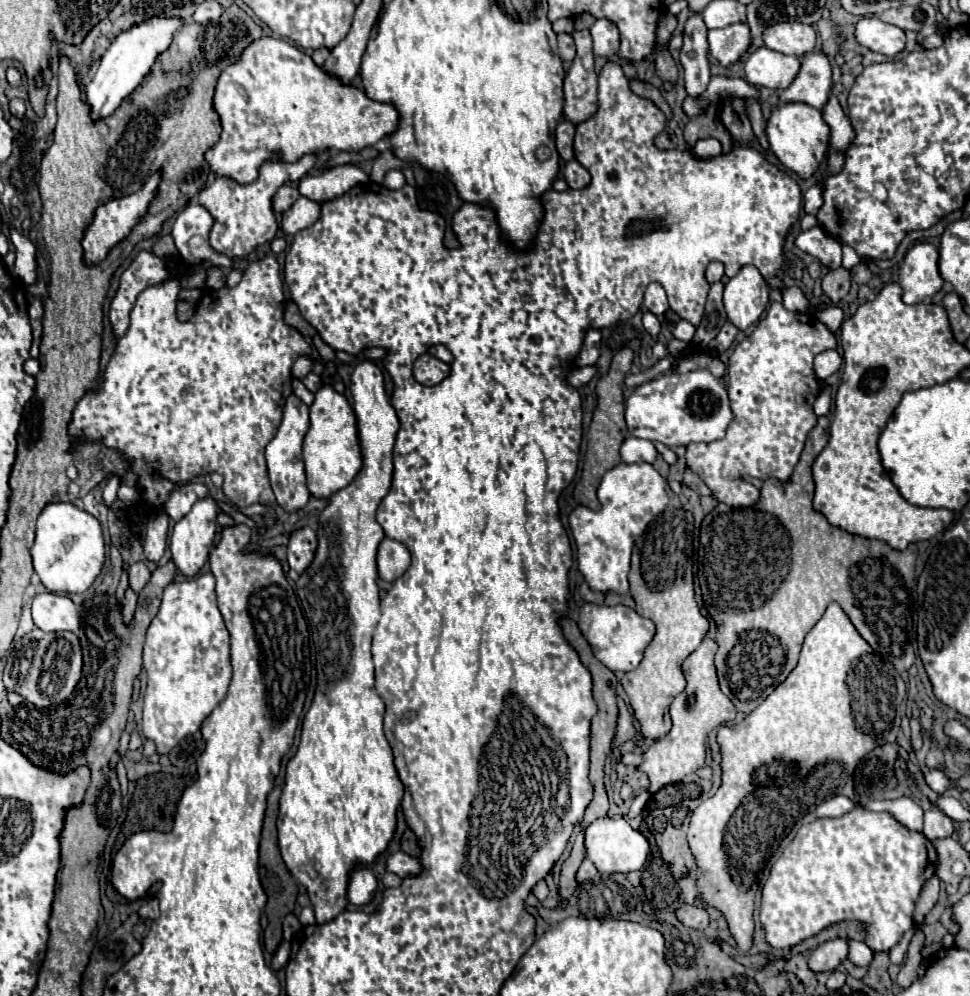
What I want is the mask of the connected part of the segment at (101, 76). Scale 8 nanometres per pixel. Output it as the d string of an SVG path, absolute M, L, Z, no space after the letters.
M150 18L148 22L136 24L130 30L126 30L124 34L120 34L110 48L104 52L98 72L92 78L92 82L86 86L86 102L90 106L90 116L92 120L102 120L112 116L120 104L136 90L136 86L146 78L146 74L150 72L156 56L160 52L164 52L170 42L174 32L182 26L180 18Z

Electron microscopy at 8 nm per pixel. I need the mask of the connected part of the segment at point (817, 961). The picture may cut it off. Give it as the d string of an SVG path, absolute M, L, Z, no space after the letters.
M836 938L824 942L808 956L808 968L812 972L832 972L838 968L842 960L846 960L846 954L848 954L848 940Z

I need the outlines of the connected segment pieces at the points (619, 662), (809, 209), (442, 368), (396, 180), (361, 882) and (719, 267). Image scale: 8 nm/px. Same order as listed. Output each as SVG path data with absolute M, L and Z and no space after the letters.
M584 604L580 608L578 626L580 626L584 638L588 640L588 644L592 646L594 656L604 666L608 666L612 672L634 670L642 660L644 648L650 644L650 640L654 636L654 622L648 620L648 618L642 618L640 614L636 614L636 610L622 606L622 604L618 604L618 606Z
M820 184L812 186L806 194L804 194L804 212L806 214L816 214L822 206L822 198L820 198Z
M422 354L416 362L414 362L414 378L424 384L424 386L436 386L440 384L446 376L450 374L450 366L444 364L442 360L430 356L430 354Z
M388 170L388 172L386 172L386 178L384 178L384 186L386 186L386 188L390 188L390 190L400 190L404 184L406 184L406 182L404 182L402 172L398 172L398 170Z
M366 866L356 868L350 876L350 886L348 886L350 904L356 904L356 906L368 904L374 898L376 888L378 888L378 882L376 882L372 870Z
M710 262L706 266L706 280L710 284L718 282L718 280L724 280L724 264L722 262Z

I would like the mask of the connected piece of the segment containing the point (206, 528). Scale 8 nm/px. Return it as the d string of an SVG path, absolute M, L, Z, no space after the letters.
M202 498L198 500L192 510L176 522L174 530L172 530L172 538L170 538L170 550L172 550L172 560L176 564L176 568L186 576L186 578L192 578L200 572L200 568L206 564L208 560L208 554L214 546L214 538L216 538L216 516L223 512L218 508L216 500L214 498Z

